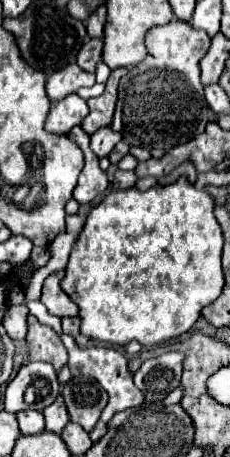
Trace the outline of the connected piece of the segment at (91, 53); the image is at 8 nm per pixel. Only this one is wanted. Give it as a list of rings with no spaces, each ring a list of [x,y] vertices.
[[[89,39],[79,55],[77,55],[77,65],[83,69],[83,71],[89,71],[89,73],[95,73],[95,65],[99,63],[101,59],[101,51],[103,51],[103,41],[101,39]]]

